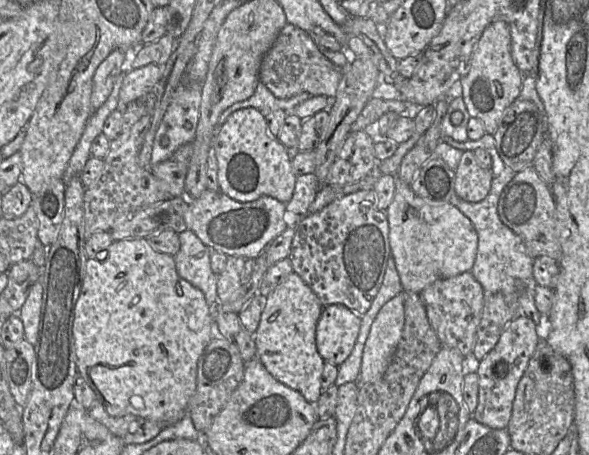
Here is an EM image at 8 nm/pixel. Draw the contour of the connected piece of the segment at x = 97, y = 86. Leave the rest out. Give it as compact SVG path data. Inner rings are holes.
M113 50L97 67L91 93L92 113L100 108L112 92L117 77L127 69L127 55Z

